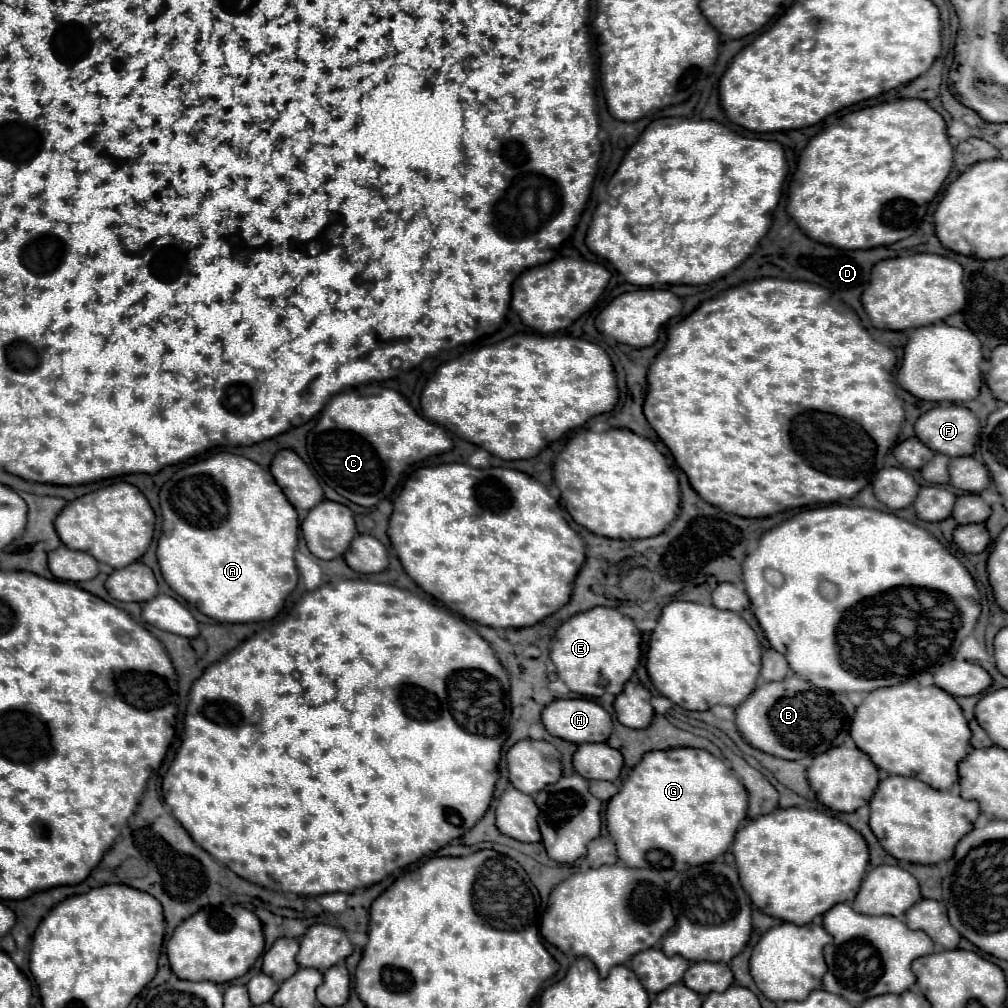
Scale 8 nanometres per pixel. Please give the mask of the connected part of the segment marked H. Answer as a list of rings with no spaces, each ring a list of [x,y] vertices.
[[[588,698],[550,702],[542,710],[542,722],[552,736],[574,744],[606,742],[612,734],[610,714]]]

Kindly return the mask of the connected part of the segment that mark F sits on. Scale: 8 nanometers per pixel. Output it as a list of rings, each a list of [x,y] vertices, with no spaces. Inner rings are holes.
[[[936,406],[922,414],[914,424],[916,436],[934,452],[950,458],[970,456],[980,432],[978,418],[964,406]],[[918,426],[918,428],[916,428]]]

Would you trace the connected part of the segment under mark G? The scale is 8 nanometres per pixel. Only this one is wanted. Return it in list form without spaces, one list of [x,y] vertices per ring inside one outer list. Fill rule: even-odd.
[[[670,748],[662,752],[648,752],[632,774],[624,780],[620,792],[606,806],[606,826],[610,838],[616,844],[618,858],[630,868],[646,866],[648,850],[662,850],[670,854],[673,868],[683,871],[687,868],[712,862],[724,854],[734,840],[740,822],[746,818],[748,792],[736,778],[736,772],[728,768],[720,758],[706,750],[696,748]]]

